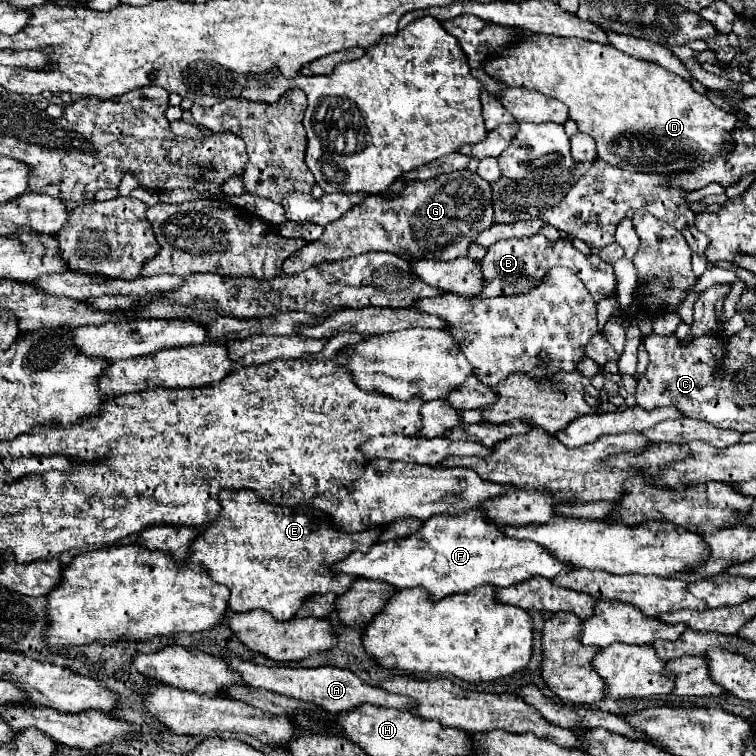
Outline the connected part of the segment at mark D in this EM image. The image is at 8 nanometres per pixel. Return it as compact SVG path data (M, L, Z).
M530 34L524 36L524 42L520 42L516 50L508 50L508 54L500 54L500 58L488 58L488 62L484 62L484 70L508 86L540 90L542 94L564 102L568 106L568 116L578 124L578 130L594 138L598 158L610 166L620 166L632 172L672 174L696 168L722 154L730 142L730 132L738 124L734 114L716 108L704 94L694 92L678 74L672 74L652 62L632 58L600 42Z

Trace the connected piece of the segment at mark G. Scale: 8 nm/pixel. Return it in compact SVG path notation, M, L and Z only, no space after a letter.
M460 170L452 174L440 174L432 180L416 180L406 184L400 196L386 200L378 194L370 194L364 202L352 208L344 218L330 222L324 234L316 242L304 244L288 264L282 266L284 274L298 274L310 266L324 262L336 262L350 256L366 254L370 250L390 252L406 262L422 258L454 260L468 254L472 238L492 226L492 190L486 180L476 172Z

